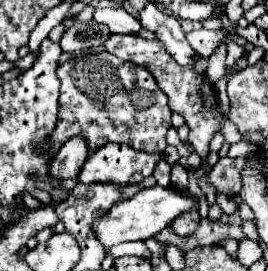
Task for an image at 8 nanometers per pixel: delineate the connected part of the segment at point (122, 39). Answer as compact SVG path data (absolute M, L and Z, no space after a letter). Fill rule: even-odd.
M111 34L105 40L105 50L115 54L121 60L131 60L133 64L139 64L143 68L147 68L159 88L169 96L169 106L173 112L181 114L187 120L187 126L191 128L187 142L195 148L195 152L201 156L201 166L207 166L207 154L209 154L209 142L215 136L215 132L221 130L221 112L219 112L219 100L215 96L215 88L213 84L207 82L207 78L197 76L191 66L179 66L175 64L175 60L171 60L171 56L167 56L163 44L159 44L159 40L145 40L137 34Z

